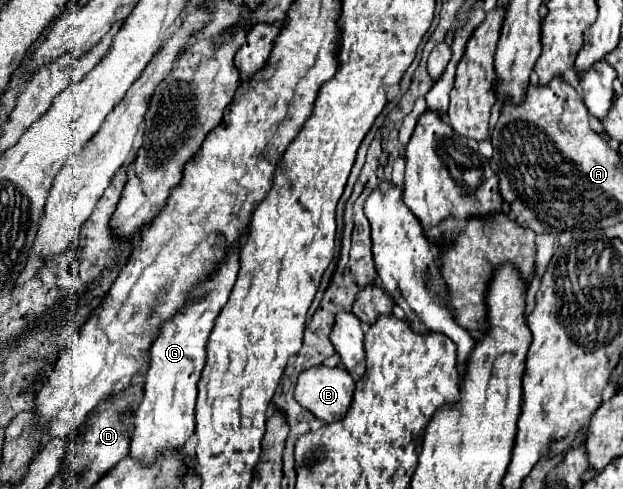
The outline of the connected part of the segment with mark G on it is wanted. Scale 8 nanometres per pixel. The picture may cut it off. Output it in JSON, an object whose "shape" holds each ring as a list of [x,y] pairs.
{"shape":[[[239,245],[227,253],[225,265],[221,265],[221,273],[209,281],[209,285],[201,285],[197,289],[197,297],[203,297],[199,303],[185,305],[165,329],[161,329],[161,337],[153,343],[151,363],[145,377],[145,397],[133,415],[133,439],[131,439],[131,455],[143,461],[151,461],[161,449],[167,447],[183,447],[185,441],[193,435],[195,429],[195,397],[197,397],[197,381],[201,369],[205,365],[205,343],[213,329],[213,321],[217,313],[223,309],[237,277],[239,265]]]}

